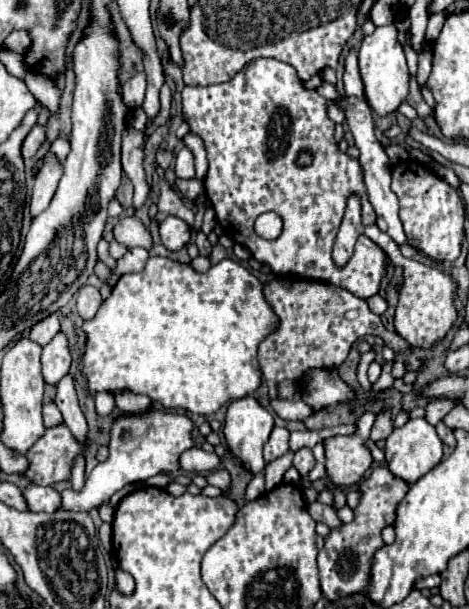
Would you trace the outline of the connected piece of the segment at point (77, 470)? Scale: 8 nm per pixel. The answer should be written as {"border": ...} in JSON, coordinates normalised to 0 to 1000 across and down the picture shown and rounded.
{"border":[[[166,752],[166,755],[158,759],[154,785],[149,785],[154,805],[175,805],[175,791],[179,791],[179,752]]]}

